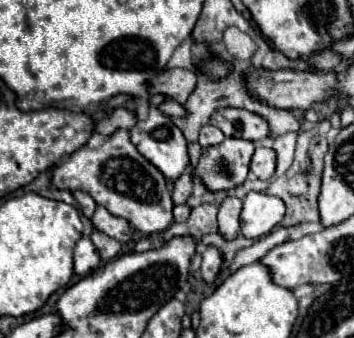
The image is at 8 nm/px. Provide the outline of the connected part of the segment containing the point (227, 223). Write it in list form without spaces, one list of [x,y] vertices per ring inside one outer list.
[[[227,197],[219,207],[219,233],[227,241],[233,241],[241,231],[239,215],[241,215],[241,201],[237,197]]]

